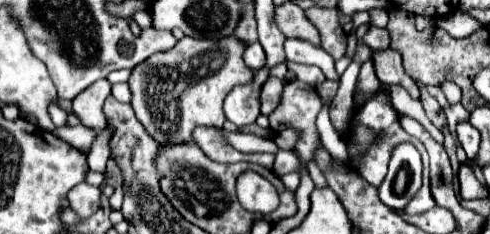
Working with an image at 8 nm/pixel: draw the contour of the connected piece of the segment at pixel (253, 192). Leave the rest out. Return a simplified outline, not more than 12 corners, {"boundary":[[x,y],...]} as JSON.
{"boundary":[[262,175],[238,177],[236,197],[260,215],[278,207],[278,193]]}

